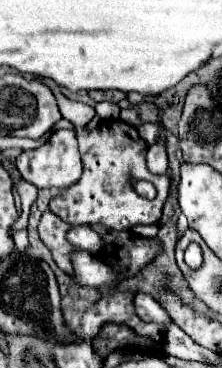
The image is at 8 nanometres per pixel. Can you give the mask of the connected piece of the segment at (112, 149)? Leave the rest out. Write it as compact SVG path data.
M104 120L92 132L80 130L78 144L84 174L74 186L52 198L50 210L54 214L64 218L68 224L104 224L110 230L130 230L136 224L154 224L160 218L162 206L168 198L168 188L156 188L156 198L146 200L140 198L128 182L134 178L132 172L144 172L144 176L134 180L146 180L146 174L150 174L146 168L146 142L134 126L122 120Z

